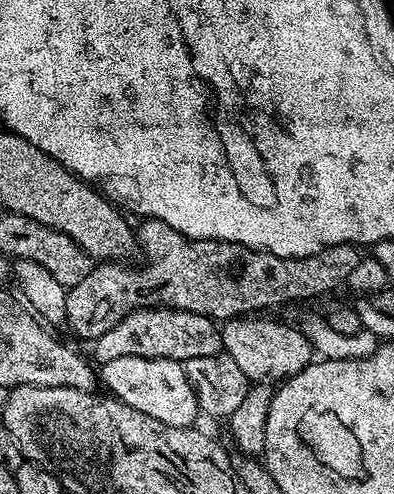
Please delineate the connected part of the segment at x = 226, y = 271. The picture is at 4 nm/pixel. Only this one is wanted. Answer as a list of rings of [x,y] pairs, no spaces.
[[[147,219],[137,229],[138,248],[147,262],[143,269],[134,269],[131,263],[99,263],[91,273],[67,290],[67,324],[81,340],[94,343],[105,331],[117,327],[134,309],[162,307],[164,309],[180,309],[197,315],[205,315],[216,323],[229,321],[233,317],[259,315],[263,309],[271,309],[274,305],[287,305],[290,301],[311,301],[314,297],[323,297],[334,289],[343,289],[349,275],[357,267],[361,253],[354,245],[334,245],[322,249],[317,255],[285,259],[260,249],[250,249],[228,241],[192,241],[190,237],[182,237],[173,227],[163,221]]]

